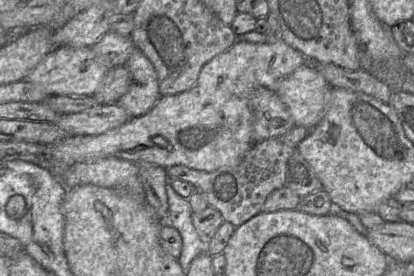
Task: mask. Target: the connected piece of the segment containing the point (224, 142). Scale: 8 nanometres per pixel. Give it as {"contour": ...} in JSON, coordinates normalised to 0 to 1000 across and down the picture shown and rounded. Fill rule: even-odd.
{"contour":[[[684,145],[667,156],[606,156],[570,149],[558,174],[519,203],[483,257],[476,301],[459,326],[425,344],[391,348],[350,417],[316,428],[300,453],[244,489],[164,493],[126,525],[128,572],[157,598],[222,587],[256,569],[283,569],[326,594],[374,594],[406,612],[442,598],[466,616],[514,623],[539,605],[568,605],[582,591],[611,529],[611,413],[604,348],[623,315],[667,333],[674,304],[703,272],[742,214]]]}

